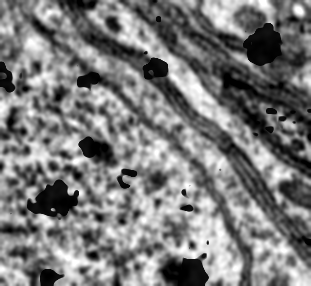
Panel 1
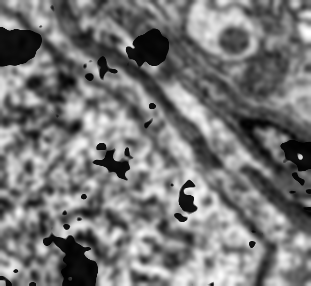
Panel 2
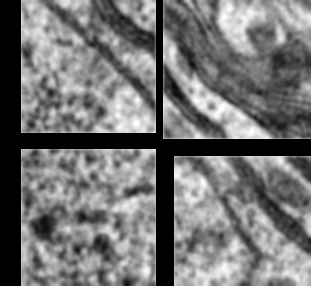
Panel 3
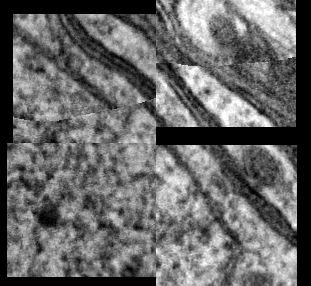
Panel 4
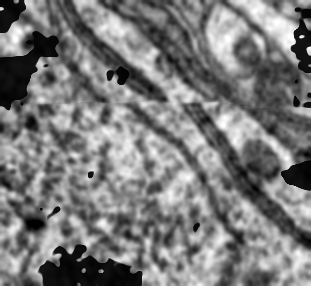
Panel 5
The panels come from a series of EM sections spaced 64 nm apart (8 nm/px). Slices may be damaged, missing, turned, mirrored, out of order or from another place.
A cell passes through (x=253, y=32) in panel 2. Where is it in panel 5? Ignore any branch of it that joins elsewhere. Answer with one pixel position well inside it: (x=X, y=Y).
(x=232, y=41)

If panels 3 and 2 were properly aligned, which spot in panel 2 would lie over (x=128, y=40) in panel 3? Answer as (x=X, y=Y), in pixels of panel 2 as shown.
(x=92, y=54)

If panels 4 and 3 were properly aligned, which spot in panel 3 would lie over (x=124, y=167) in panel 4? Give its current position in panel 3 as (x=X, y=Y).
(x=119, y=183)

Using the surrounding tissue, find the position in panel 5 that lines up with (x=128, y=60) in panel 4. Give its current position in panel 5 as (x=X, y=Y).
(x=116, y=51)

